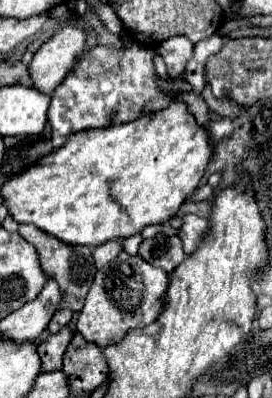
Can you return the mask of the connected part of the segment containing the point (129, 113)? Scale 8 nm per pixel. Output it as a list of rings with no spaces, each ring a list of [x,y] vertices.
[[[95,46],[87,56],[83,56],[71,74],[57,86],[49,104],[49,124],[53,126],[53,144],[63,144],[67,134],[101,128],[109,124],[131,122],[143,112],[155,112],[167,106],[171,98],[187,102],[191,114],[199,124],[207,126],[209,108],[205,102],[197,102],[191,94],[165,94],[155,86],[157,74],[153,68],[153,48],[131,46],[129,50],[113,50],[107,46]]]

